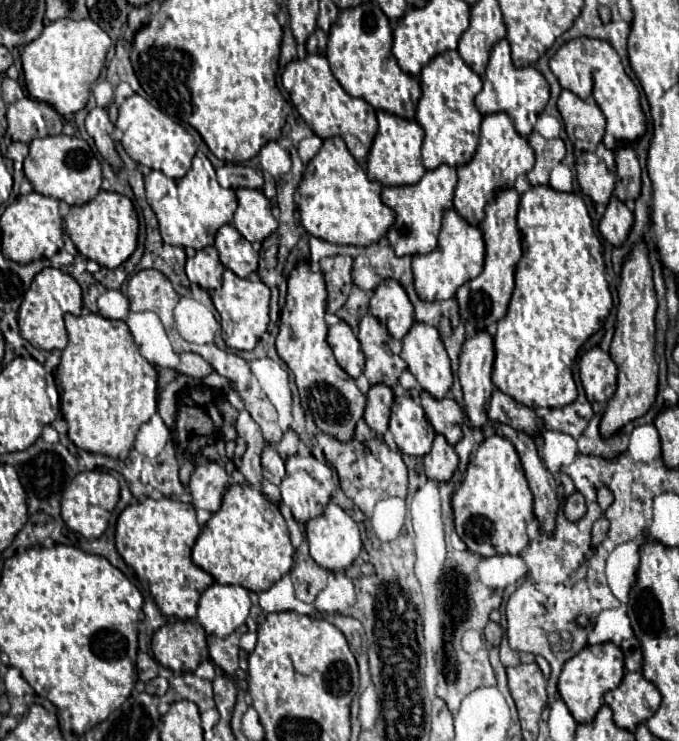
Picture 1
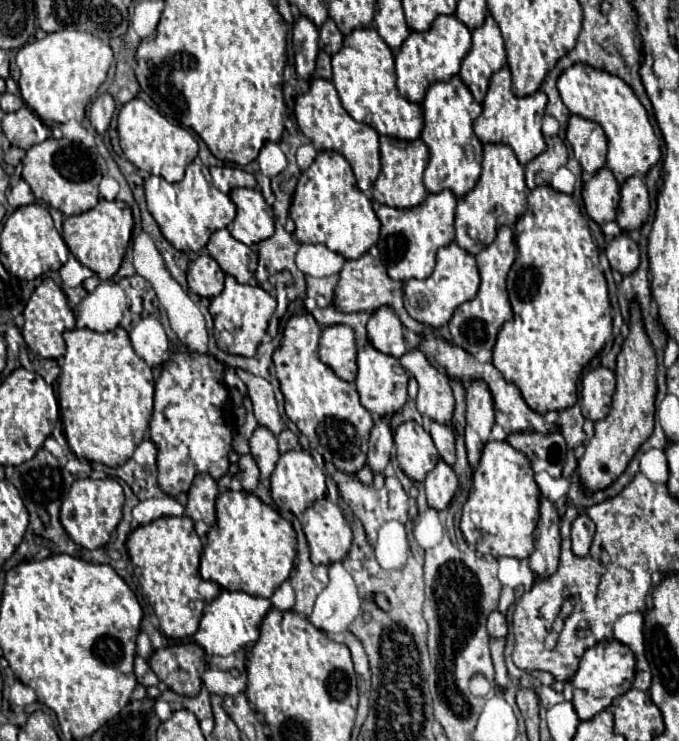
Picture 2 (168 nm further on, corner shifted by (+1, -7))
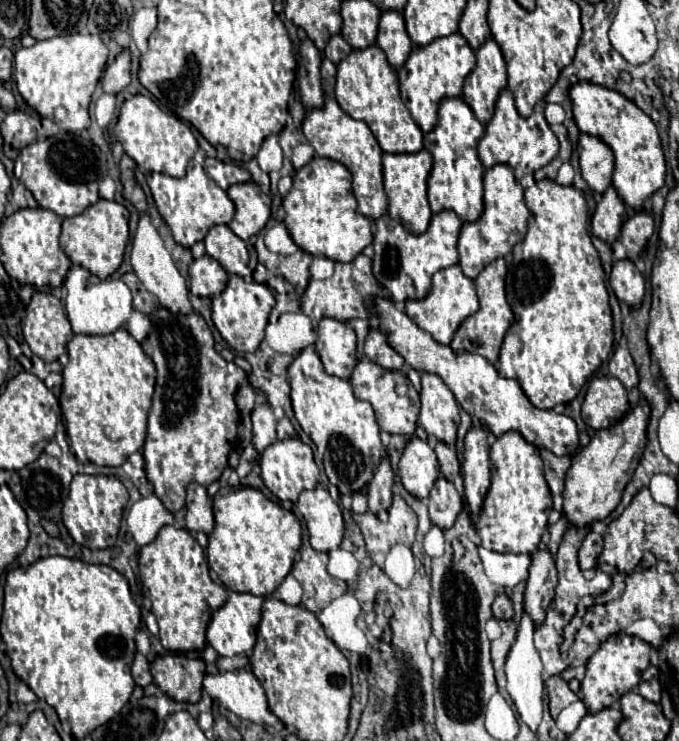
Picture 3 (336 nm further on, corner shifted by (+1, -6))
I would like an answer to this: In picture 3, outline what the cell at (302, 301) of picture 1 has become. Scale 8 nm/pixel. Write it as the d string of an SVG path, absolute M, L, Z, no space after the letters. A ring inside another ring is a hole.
M307 347L295 357L289 367L289 385L295 417L301 429L313 439L317 449L321 449L329 481L343 495L367 493L373 473L385 457L385 447L379 437L379 425L373 407L353 395L353 387L347 379L325 373L315 347Z

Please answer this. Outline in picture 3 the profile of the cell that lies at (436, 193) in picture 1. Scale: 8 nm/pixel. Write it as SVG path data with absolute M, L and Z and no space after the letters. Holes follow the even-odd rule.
M441 211L433 215L429 229L423 235L413 235L405 231L389 215L383 215L375 221L377 233L373 239L375 257L373 257L373 275L379 285L387 291L389 299L397 305L409 299L423 299L431 291L431 277L451 265L459 263L457 239L463 221L453 211Z

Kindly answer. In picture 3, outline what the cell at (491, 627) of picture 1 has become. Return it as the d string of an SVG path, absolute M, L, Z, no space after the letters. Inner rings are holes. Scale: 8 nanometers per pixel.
M505 593L495 597L495 601L493 601L493 615L497 619L511 619L513 617L513 601Z

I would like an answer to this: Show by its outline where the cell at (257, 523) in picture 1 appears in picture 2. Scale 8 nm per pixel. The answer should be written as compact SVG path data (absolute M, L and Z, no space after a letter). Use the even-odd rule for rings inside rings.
M223 492L217 496L217 522L207 534L199 574L225 590L243 590L251 596L271 598L289 578L295 560L295 530L269 504L251 492Z

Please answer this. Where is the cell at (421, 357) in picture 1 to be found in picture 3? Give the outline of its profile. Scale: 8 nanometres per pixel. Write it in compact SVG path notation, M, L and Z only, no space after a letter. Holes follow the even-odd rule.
M421 373L421 381L423 389L419 393L421 395L419 425L427 431L427 435L433 435L439 441L453 447L457 441L459 405L449 387L445 387L445 383L437 379L437 375Z

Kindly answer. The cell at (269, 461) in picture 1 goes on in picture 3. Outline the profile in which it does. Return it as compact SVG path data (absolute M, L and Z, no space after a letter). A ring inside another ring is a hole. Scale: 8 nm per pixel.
M259 401L251 411L253 421L253 445L261 453L275 439L275 417L269 403Z

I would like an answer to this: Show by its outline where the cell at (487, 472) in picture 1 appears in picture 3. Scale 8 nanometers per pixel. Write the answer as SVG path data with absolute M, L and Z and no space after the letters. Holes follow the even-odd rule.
M519 431L501 435L491 445L491 487L483 509L475 519L475 529L485 549L497 553L529 553L533 555L541 543L547 517L553 509L553 497L543 475L539 449L523 439Z

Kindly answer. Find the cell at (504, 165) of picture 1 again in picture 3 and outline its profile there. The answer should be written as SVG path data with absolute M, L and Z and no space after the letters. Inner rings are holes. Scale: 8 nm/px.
M495 165L485 171L485 195L483 195L483 215L475 223L463 223L459 237L459 267L471 279L499 257L507 257L517 243L525 239L529 209L525 207L523 187L515 181L513 169L507 165Z

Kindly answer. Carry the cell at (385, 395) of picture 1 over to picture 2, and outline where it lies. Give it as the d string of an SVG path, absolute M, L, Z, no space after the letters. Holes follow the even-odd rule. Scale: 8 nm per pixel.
M385 416L375 418L375 424L371 428L369 436L369 452L367 452L367 462L375 474L383 472L393 450L393 434L389 420Z

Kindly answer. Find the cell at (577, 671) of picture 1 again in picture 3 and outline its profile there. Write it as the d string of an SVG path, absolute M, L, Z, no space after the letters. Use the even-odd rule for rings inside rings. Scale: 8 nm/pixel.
M627 633L609 637L593 655L593 659L589 659L587 675L581 681L581 691L585 695L583 701L589 713L597 713L603 707L611 707L611 703L615 703L621 695L637 687L643 671L649 667L649 655L651 655L651 645L639 637L631 637Z

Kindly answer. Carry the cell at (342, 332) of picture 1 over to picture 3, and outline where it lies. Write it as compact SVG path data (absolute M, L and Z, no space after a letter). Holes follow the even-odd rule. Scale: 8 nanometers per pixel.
M325 317L317 325L315 351L329 375L349 379L357 363L357 337L349 323Z

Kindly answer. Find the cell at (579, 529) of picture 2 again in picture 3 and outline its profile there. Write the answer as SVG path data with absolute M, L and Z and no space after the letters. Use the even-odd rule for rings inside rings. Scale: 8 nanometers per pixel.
M589 533L579 549L579 565L581 565L581 571L591 571L597 567L597 559L603 551L603 537L597 535L597 533Z

